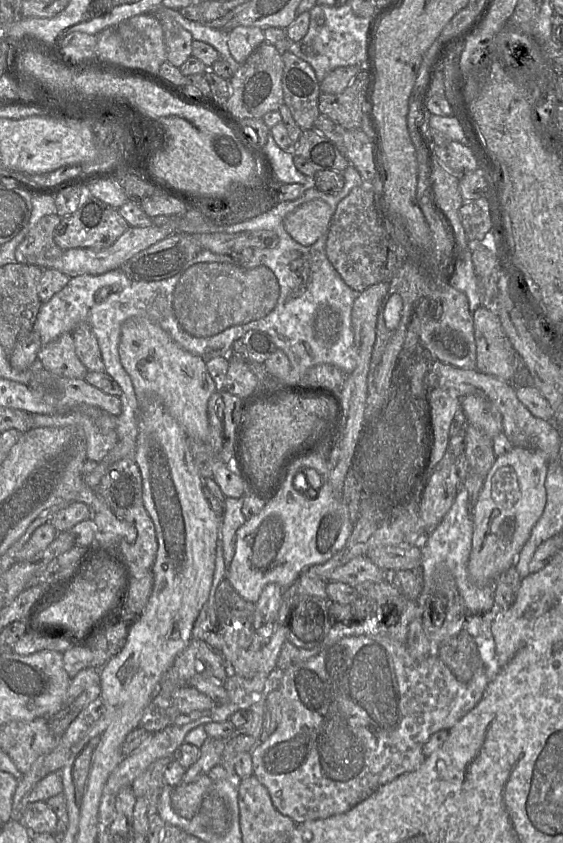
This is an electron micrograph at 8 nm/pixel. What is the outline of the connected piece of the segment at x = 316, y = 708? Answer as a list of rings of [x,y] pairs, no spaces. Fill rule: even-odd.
[[[386,635],[349,636],[325,647],[321,652],[303,662],[292,663],[283,671],[279,685],[282,696],[282,711],[280,722],[274,733],[264,742],[258,743],[251,751],[253,775],[268,790],[276,809],[290,817],[297,825],[308,821],[327,819],[343,814],[369,798],[378,789],[399,776],[417,770],[426,760],[423,746],[431,735],[439,730],[451,729],[483,698],[488,686],[486,672],[480,667],[471,681],[459,681],[437,654],[427,657],[413,657],[405,643],[401,643]]]

